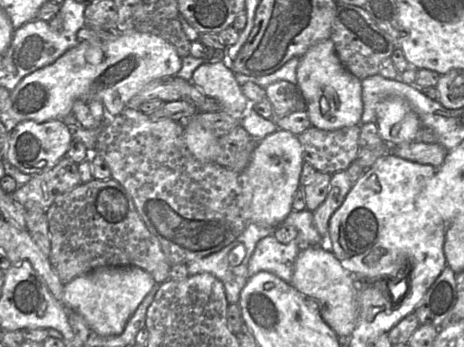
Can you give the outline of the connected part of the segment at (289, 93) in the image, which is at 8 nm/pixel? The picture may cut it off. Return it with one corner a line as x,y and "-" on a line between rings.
281,80
268,85
265,91
276,119
294,112
306,111
306,102
298,84

